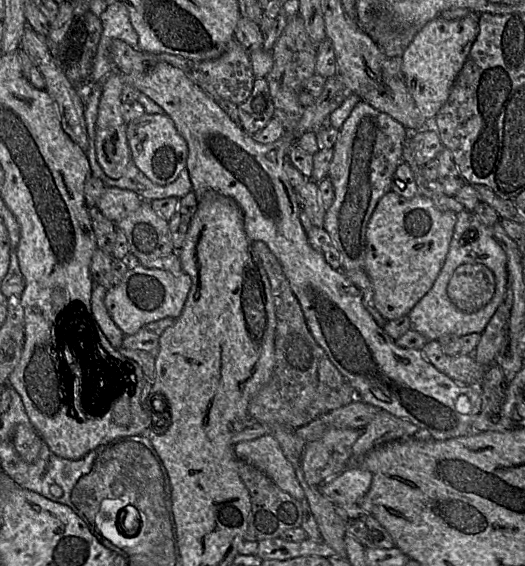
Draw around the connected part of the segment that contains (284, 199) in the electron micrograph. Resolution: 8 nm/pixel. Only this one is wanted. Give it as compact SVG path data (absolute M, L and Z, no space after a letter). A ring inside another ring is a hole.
M158 62L152 68L140 74L127 74L114 69L100 83L100 98L96 121L96 158L105 174L113 181L118 181L124 173L130 171L118 168L116 164L129 164L131 158L127 139L127 124L122 116L122 89L131 85L148 96L169 116L178 133L184 138L188 147L185 172L192 183L192 192L200 200L207 190L214 190L236 201L244 215L244 229L250 240L263 242L277 257L282 270L289 281L292 291L298 299L311 334L324 350L330 361L343 377L356 389L357 399L386 411L393 416L410 421L426 430L434 440L447 440L472 433L473 422L480 414L482 404L482 387L458 383L437 370L429 363L421 350L399 347L373 319L363 305L360 289L355 286L342 270L334 270L324 256L309 243L302 226L301 209L294 188L289 184L284 172L284 163L296 140L308 132L317 132L328 125L331 113L339 108L345 100L353 95L346 80L339 75L326 79L321 95L303 115L293 133L283 135L271 144L259 144L251 135L237 125L221 108L218 101L193 83L179 68L166 62ZM466 397L471 404L469 413L462 413L457 408L458 399Z

